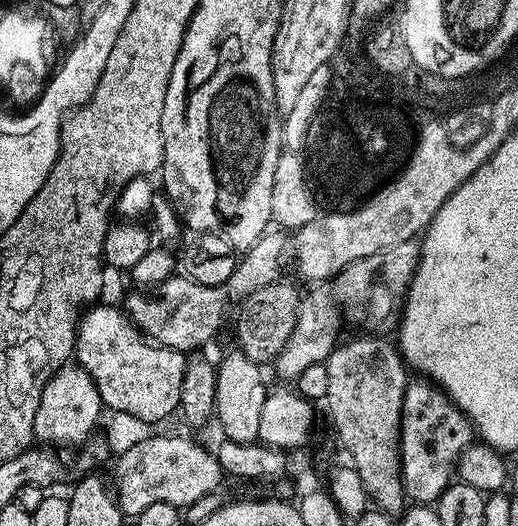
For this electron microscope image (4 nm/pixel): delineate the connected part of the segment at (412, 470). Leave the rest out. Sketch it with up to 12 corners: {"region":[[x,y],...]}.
{"region":[[409,380],[400,417],[404,495],[435,503],[474,441],[467,412]]}

